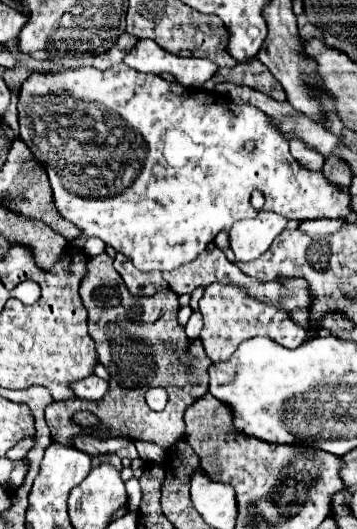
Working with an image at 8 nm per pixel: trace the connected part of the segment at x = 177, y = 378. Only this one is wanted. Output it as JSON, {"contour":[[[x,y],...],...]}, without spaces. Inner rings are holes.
{"contour":[[[107,253],[91,257],[89,271],[81,281],[79,293],[89,311],[89,337],[95,343],[97,359],[109,371],[109,393],[99,401],[85,401],[77,397],[59,403],[53,401],[45,411],[53,441],[71,445],[69,439],[79,435],[79,425],[73,421],[73,415],[89,411],[99,419],[101,433],[123,435],[133,441],[145,439],[169,449],[175,441],[183,439],[185,409],[207,393],[207,371],[213,365],[201,345],[201,339],[189,341],[185,329],[179,325],[177,295],[167,291],[153,297],[133,297],[121,275],[113,269],[113,257]],[[151,387],[163,387],[169,393],[169,405],[159,413],[153,409],[149,411],[149,405],[145,403],[145,393]]]}

